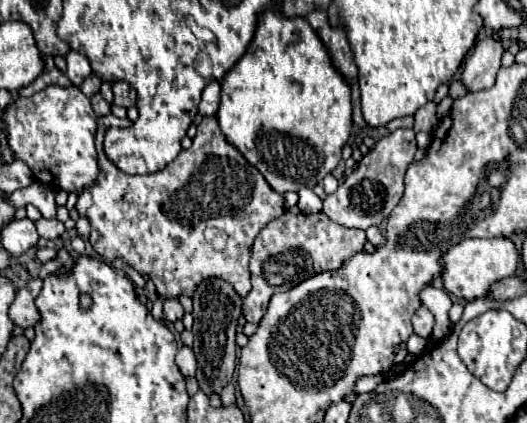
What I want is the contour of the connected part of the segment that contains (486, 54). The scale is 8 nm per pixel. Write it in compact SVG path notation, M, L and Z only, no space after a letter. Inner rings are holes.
M493 37L481 39L475 45L471 57L463 65L461 81L463 81L465 89L475 93L475 91L493 87L495 75L501 67L501 55L503 55L503 47L497 39L493 39Z

